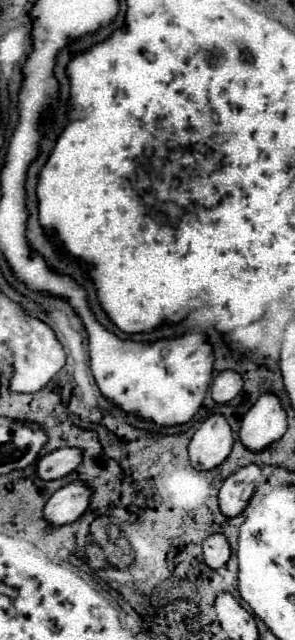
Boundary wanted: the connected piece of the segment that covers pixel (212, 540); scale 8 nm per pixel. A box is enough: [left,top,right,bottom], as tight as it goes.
[204,534,230,570]

